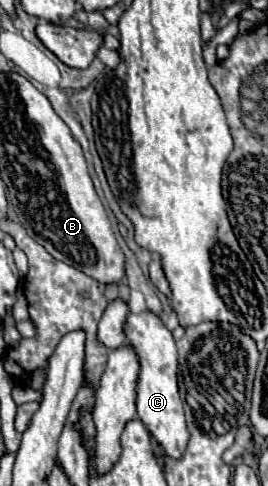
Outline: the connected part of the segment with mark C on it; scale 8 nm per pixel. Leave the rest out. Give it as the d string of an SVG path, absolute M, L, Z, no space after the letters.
M151 311L129 313L125 321L127 345L139 359L139 381L137 381L137 417L145 423L153 439L163 447L169 457L181 457L189 431L183 417L183 403L177 389L177 347L171 331L163 325L161 317Z

